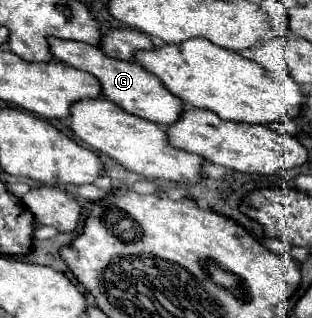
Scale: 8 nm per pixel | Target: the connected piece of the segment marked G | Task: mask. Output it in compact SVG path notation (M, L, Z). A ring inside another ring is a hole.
M48 37L48 45L50 45L50 53L66 63L72 65L76 69L84 69L86 73L94 75L100 83L100 91L102 97L116 103L120 109L128 111L130 115L154 121L158 125L170 125L174 123L176 117L180 117L184 105L178 97L174 97L162 83L158 77L154 77L152 73L148 73L140 63L136 61L122 61L122 59L112 59L106 57L100 47L92 47L88 43L80 43L80 41L62 41L58 37Z

